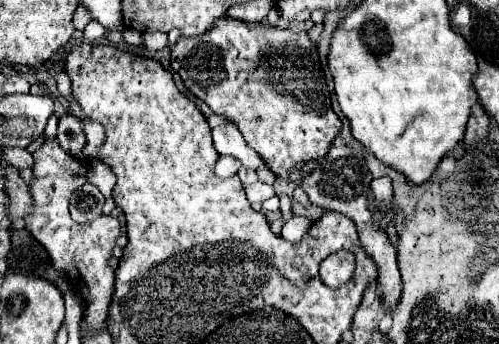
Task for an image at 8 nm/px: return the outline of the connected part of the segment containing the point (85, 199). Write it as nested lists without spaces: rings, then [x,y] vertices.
[[[84,183],[70,197],[70,215],[76,223],[88,223],[102,215],[102,205],[104,195],[98,191],[98,187]]]

